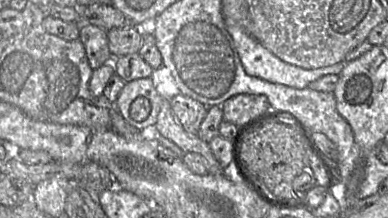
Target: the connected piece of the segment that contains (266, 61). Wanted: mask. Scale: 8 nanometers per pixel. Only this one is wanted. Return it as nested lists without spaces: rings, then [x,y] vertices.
[[[225,19],[225,23],[229,34],[233,38],[243,68],[245,72],[250,76],[258,77],[275,84],[282,84],[296,89],[304,89],[308,88],[308,85],[311,82],[325,75],[339,76],[342,73],[344,66],[346,65],[345,62],[340,62],[332,66],[326,66],[317,69],[304,69],[286,63],[276,55],[274,55],[270,50],[262,46],[254,38],[252,38],[243,27],[238,26],[231,19]]]

